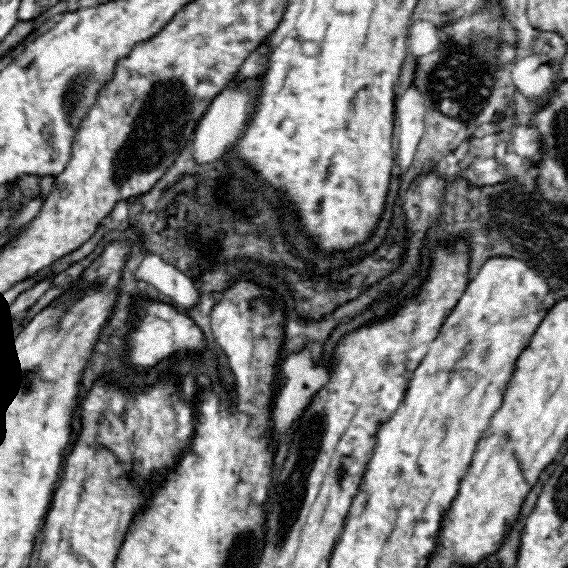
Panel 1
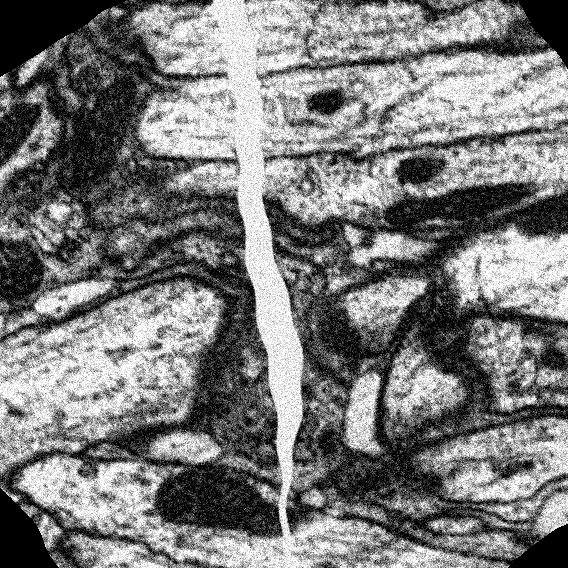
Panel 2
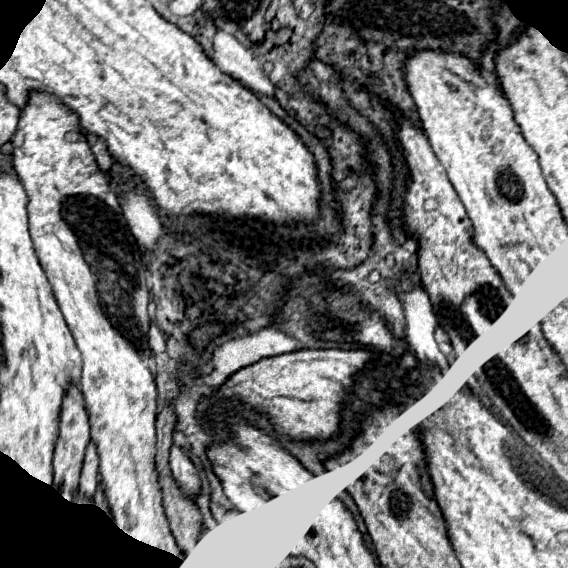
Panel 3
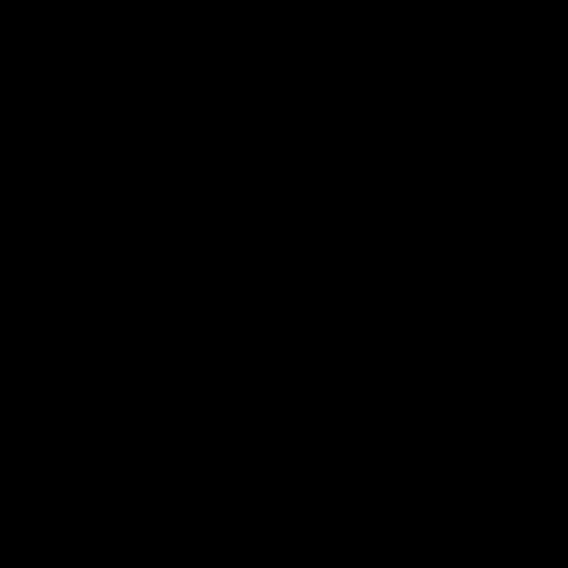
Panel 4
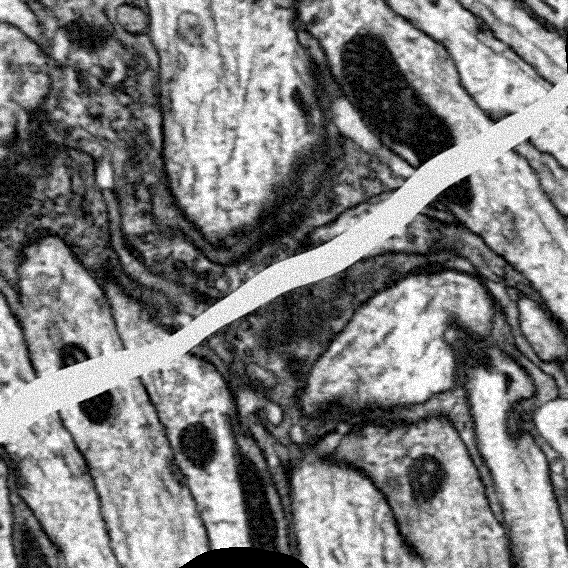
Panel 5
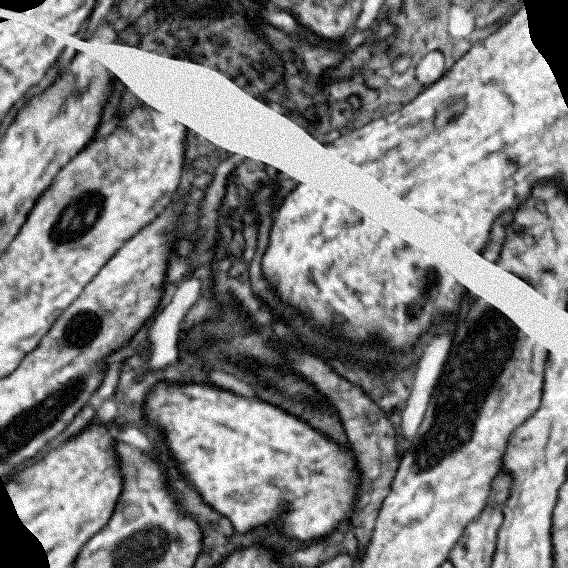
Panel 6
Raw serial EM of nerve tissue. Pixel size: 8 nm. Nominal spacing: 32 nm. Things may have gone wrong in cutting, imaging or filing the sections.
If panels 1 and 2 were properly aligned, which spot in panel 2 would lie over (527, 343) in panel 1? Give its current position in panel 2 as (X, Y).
(216, 78)

